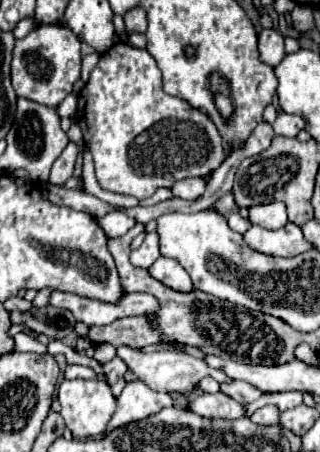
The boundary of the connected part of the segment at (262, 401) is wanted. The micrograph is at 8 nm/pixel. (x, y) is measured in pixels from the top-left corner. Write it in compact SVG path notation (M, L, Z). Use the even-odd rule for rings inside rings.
M283 392L283 394L263 394L257 402L247 406L247 416L253 414L253 410L265 406L265 404L275 404L279 406L279 410L287 410L287 408L295 408L303 402L303 394L301 392Z

